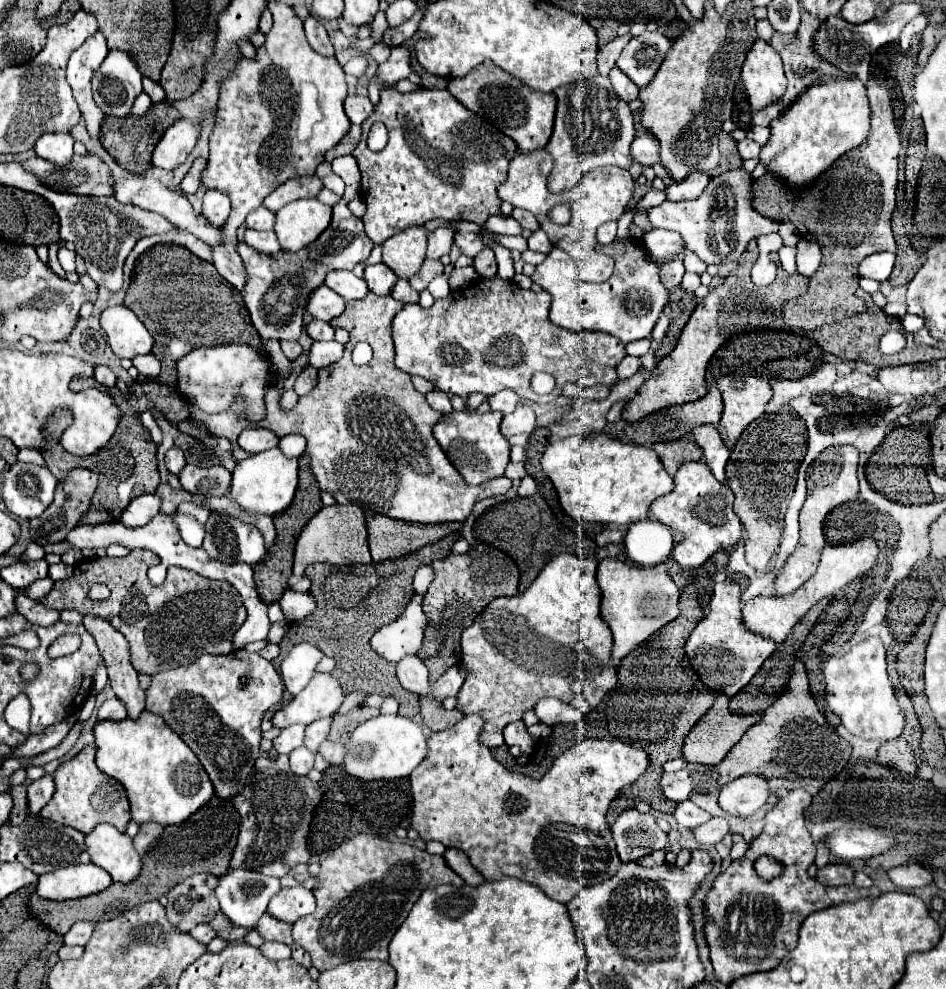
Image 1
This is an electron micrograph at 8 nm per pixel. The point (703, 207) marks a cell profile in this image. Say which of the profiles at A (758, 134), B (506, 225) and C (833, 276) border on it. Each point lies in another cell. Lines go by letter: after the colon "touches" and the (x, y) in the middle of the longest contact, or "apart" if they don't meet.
A: apart
B: apart
C: touches (757, 210)

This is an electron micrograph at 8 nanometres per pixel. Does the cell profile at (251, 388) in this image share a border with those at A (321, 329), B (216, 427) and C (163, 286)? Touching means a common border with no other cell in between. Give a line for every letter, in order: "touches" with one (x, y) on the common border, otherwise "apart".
A: apart
B: touches (204, 411)
C: touches (208, 346)

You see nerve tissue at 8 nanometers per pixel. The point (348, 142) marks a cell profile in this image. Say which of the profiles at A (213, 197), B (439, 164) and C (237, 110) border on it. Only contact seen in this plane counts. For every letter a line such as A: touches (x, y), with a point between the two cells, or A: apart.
A: apart
B: touches (359, 140)
C: touches (336, 143)

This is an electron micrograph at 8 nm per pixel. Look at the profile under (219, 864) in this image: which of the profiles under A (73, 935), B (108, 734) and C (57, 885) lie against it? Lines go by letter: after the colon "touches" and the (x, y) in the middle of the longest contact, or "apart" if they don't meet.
A: touches (76, 922)
B: touches (190, 815)
C: touches (72, 899)

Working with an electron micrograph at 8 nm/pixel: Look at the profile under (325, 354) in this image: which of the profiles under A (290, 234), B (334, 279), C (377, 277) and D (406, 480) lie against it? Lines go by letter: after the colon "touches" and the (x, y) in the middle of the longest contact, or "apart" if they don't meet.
A: apart
B: apart
C: apart
D: touches (334, 362)

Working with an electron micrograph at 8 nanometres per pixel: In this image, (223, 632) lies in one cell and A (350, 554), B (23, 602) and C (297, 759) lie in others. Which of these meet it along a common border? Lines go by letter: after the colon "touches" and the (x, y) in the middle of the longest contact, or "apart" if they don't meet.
A: apart
B: touches (48, 607)
C: apart

